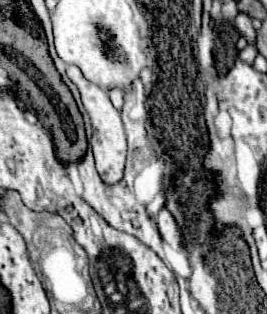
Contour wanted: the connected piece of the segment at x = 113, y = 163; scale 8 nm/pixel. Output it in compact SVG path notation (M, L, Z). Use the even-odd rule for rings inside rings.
M69 65L67 67L67 75L79 87L83 107L87 109L87 113L91 117L91 127L93 127L91 149L93 149L93 155L95 155L95 165L97 165L97 171L101 175L101 181L107 183L107 185L115 185L123 177L123 167L125 167L125 157L127 157L127 137L125 137L123 123L121 123L121 113L111 105L107 91L101 89L101 87L97 87L95 83L89 83L83 77L83 73L81 73L79 67Z

